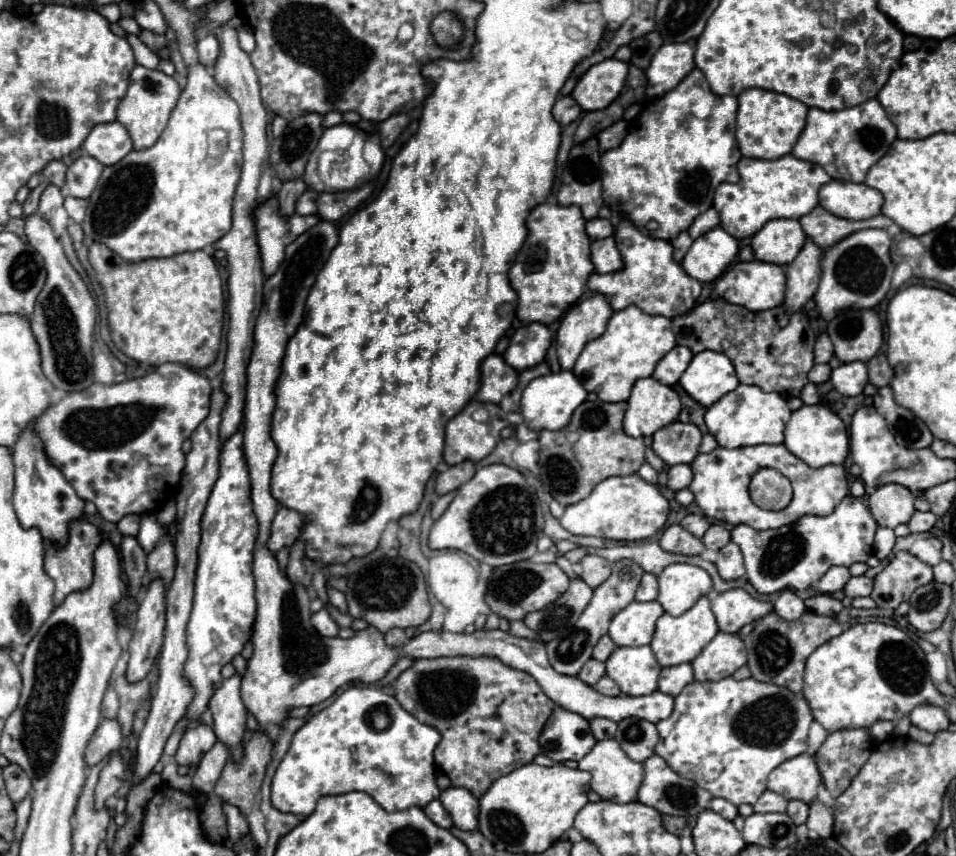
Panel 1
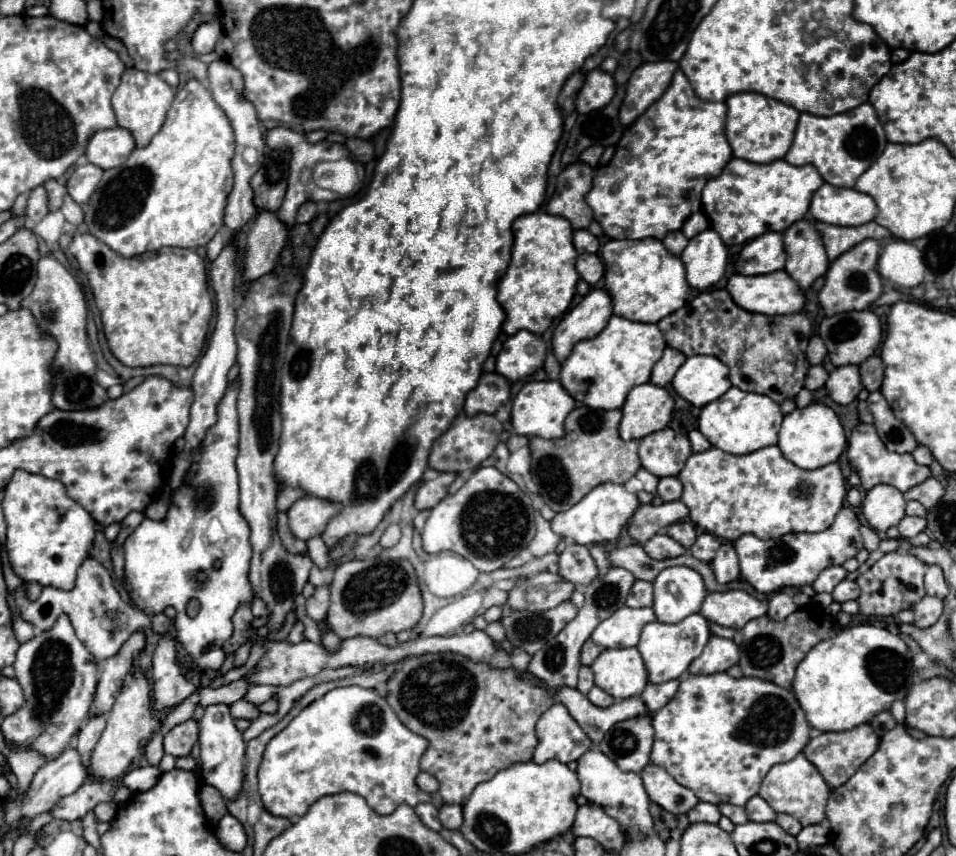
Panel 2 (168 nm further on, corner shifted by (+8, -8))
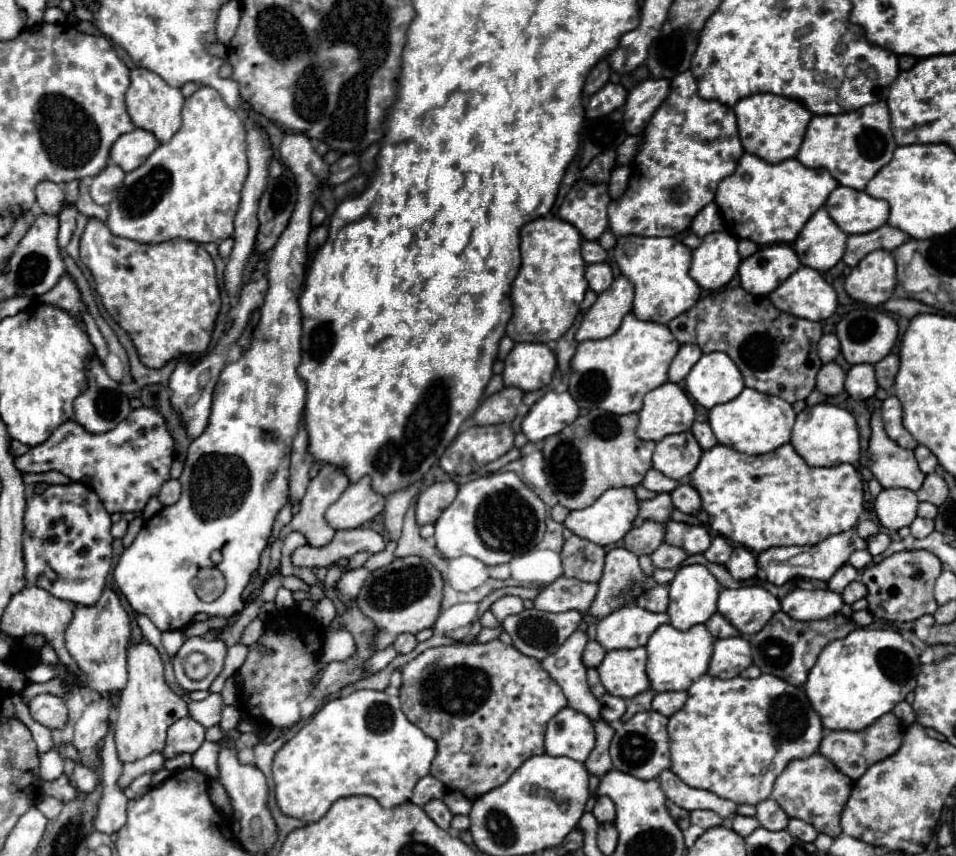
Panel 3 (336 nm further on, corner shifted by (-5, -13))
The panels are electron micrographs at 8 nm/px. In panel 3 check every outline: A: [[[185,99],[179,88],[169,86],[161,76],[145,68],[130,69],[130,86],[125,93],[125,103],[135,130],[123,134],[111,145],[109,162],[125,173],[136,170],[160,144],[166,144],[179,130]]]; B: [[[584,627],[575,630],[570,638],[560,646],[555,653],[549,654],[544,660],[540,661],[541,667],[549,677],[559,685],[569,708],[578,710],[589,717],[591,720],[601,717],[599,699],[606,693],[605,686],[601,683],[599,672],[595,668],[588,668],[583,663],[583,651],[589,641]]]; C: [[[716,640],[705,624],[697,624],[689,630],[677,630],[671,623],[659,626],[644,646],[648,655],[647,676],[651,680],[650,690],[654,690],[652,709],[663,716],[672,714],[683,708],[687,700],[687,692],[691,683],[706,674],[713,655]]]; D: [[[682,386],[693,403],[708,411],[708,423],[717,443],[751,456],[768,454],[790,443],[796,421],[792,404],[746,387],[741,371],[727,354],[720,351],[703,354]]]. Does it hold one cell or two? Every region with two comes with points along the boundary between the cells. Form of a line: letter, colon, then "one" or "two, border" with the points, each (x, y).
A: two, border (136, 128), (146, 129), (160, 143)
B: two, border (588, 668), (586, 670), (588, 688), (598, 699)
C: two, border (685, 691), (668, 690), (655, 693)
D: two, border (746, 387), (729, 401), (717, 403), (708, 411)

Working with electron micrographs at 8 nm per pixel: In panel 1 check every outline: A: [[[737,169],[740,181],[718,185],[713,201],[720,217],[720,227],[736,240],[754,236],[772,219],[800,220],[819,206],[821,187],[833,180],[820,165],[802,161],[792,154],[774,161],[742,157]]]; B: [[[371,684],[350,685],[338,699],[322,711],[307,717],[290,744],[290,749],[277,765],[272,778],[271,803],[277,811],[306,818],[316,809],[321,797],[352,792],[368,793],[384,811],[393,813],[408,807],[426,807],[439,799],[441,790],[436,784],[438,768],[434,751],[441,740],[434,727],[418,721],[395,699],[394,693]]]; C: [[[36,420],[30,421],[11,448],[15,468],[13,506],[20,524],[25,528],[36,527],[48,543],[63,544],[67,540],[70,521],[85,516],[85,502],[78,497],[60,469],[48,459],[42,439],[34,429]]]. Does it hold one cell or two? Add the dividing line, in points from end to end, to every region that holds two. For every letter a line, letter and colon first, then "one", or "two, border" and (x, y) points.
A: one
B: one
C: one

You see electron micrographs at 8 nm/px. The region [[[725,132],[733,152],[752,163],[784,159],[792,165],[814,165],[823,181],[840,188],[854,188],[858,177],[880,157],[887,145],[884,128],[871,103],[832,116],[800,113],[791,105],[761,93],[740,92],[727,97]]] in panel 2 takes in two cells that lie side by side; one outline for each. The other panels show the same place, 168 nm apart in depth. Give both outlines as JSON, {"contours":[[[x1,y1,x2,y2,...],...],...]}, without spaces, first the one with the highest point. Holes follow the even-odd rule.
{"contours":[[[740,92,727,97,725,132,733,152,752,163,766,164,782,159,792,146,800,112,782,101,765,97,761,93]],[[871,103,832,116,802,113,798,119,792,146,783,157,792,165,814,165,823,181,840,188,854,188,858,177,880,157,887,145,884,128]]]}

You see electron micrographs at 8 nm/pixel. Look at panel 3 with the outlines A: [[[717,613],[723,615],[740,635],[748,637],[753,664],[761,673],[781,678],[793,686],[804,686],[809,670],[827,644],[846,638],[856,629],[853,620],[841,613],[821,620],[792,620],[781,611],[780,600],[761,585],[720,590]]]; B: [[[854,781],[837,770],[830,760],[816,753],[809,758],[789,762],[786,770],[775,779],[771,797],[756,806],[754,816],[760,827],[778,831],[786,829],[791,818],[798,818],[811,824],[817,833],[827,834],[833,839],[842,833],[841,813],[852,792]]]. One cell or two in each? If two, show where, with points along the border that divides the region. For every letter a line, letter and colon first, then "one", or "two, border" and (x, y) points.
A: two, border (780, 611), (777, 611), (754, 634), (748, 637)
B: two, border (771, 796), (781, 808), (789, 819)

